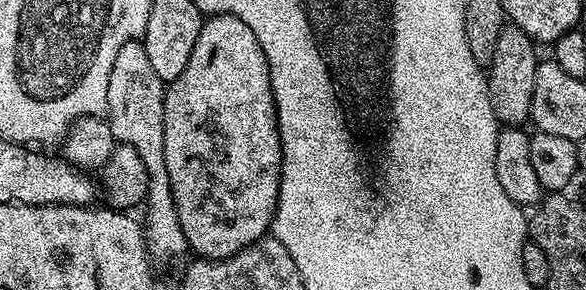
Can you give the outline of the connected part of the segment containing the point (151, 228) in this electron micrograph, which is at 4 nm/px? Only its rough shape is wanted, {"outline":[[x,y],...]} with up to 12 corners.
{"outline":[[142,42],[121,45],[105,115],[145,161],[147,254],[189,251],[165,173],[164,90]]}

